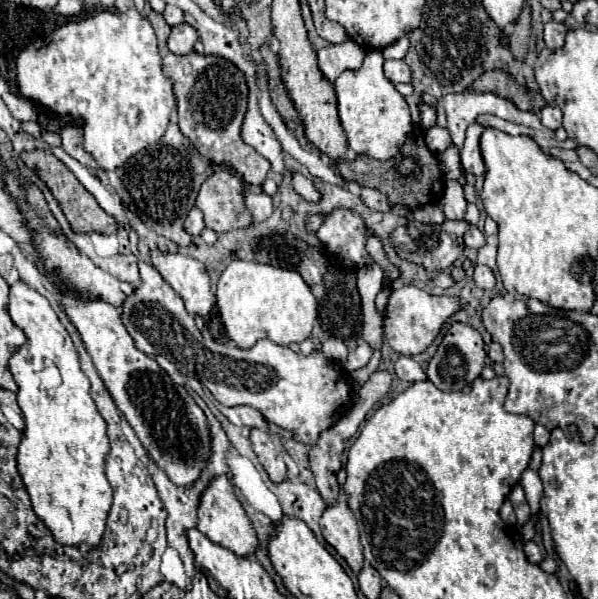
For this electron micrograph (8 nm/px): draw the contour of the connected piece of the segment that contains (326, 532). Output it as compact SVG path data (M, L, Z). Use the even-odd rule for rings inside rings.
M337 472L337 482L339 482L339 498L335 504L327 506L323 512L319 524L323 538L347 560L351 570L357 574L363 566L363 550L359 542L359 530L357 530L357 520L347 506L347 496L343 490L345 484L345 472Z

